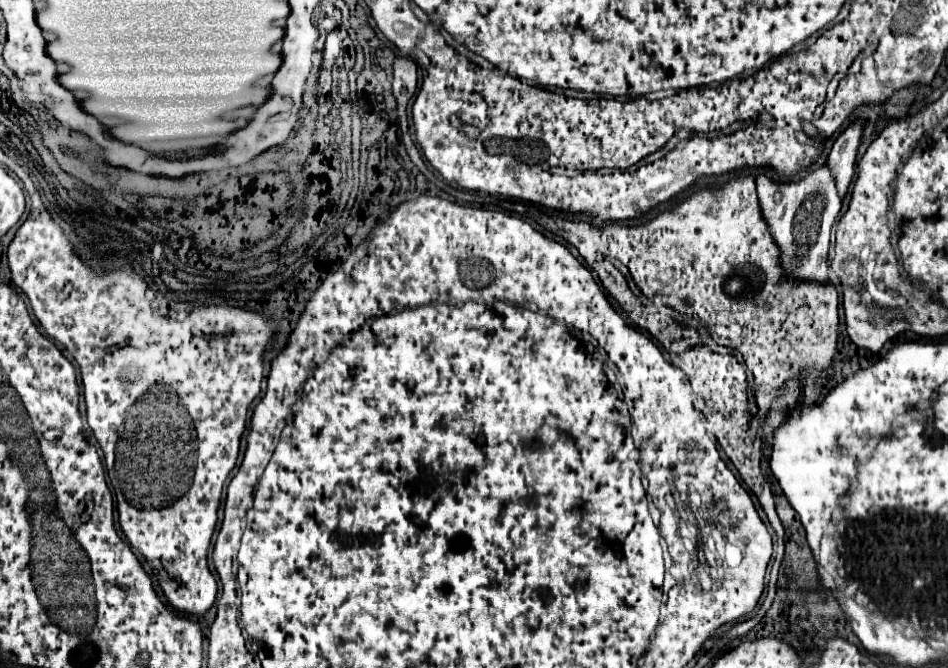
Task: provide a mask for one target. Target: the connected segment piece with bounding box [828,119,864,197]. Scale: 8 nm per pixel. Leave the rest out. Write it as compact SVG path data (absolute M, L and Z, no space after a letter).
M856 119L852 125L848 125L834 141L834 147L828 155L828 163L834 169L834 177L838 181L838 193L844 197L856 169L856 151L862 141L862 121Z

